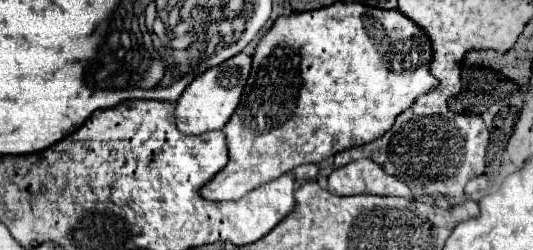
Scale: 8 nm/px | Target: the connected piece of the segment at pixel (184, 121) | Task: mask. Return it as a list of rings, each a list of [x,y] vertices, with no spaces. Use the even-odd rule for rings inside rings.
[[[238,53],[238,55],[230,57],[226,63],[220,63],[218,67],[212,67],[212,69],[204,71],[202,75],[198,75],[176,101],[178,129],[186,135],[200,135],[210,129],[212,131],[222,129],[240,103],[242,91],[246,87],[248,75],[250,75],[250,67],[252,67],[252,57],[246,53]]]

